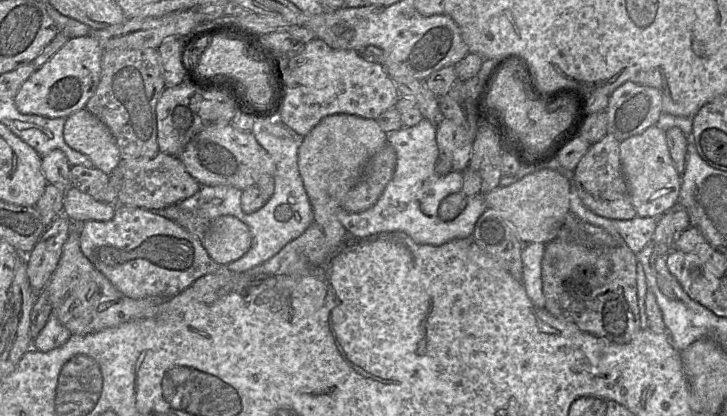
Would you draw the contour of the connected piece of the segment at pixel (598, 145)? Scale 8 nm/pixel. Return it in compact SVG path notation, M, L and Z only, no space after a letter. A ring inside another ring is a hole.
M607 133L600 141L592 144L574 170L574 179L578 194L584 205L592 212L609 219L628 220L637 216L625 182L620 161L620 141Z

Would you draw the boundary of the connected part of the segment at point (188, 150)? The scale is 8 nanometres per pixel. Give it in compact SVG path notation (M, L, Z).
M232 123L211 124L201 130L179 155L187 171L201 185L227 185L241 190L256 185L263 174L273 175L275 164L251 131L242 131Z

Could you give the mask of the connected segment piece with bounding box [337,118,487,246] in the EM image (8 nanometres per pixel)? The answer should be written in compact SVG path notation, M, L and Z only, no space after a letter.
M426 118L415 126L387 133L387 142L397 154L394 175L379 200L368 210L352 213L343 208L338 209L337 218L349 235L367 238L386 232L404 232L418 244L434 246L472 237L477 220L487 209L484 194L479 193L470 198L465 209L453 220L444 221L439 217L442 200L461 191L463 176L462 172L454 170L446 175L435 172L435 164L440 155L436 133L437 126Z

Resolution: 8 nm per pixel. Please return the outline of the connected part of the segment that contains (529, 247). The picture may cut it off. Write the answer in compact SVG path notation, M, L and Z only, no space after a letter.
M543 243L524 244L521 259L523 264L523 285L529 299L538 308L545 308L545 297L542 291L542 258L545 251Z

